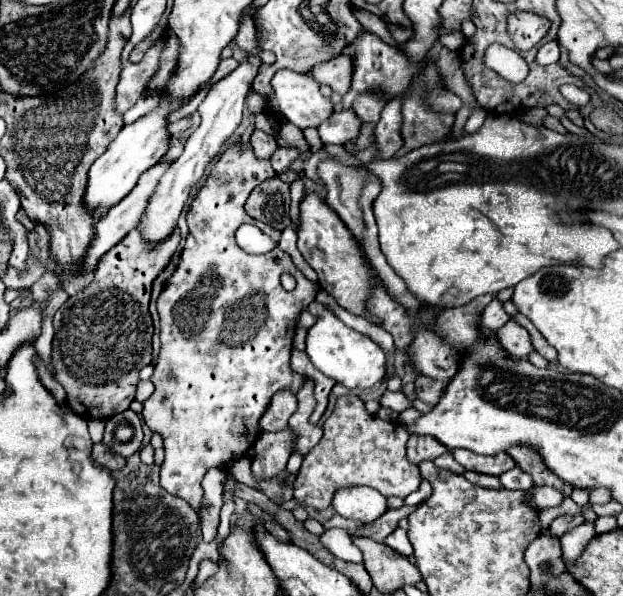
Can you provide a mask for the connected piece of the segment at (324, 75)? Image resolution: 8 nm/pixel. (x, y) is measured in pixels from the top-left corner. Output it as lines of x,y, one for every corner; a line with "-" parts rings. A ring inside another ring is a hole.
339,55
329,61
313,65
311,77
321,85
329,85
335,93
345,95
351,85
351,71
353,71
353,65
351,65
349,57

